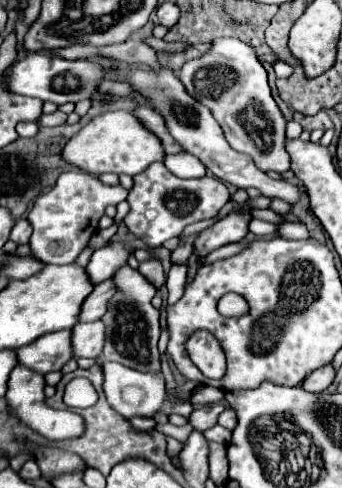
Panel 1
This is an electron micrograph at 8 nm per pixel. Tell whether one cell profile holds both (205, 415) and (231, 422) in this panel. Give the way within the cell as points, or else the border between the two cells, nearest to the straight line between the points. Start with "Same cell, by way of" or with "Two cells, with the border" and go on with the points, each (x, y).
Two cells, with the border (217, 425), (219, 414), (221, 414), (221, 412), (223, 412), (223, 410), (225, 410), (226, 408)

